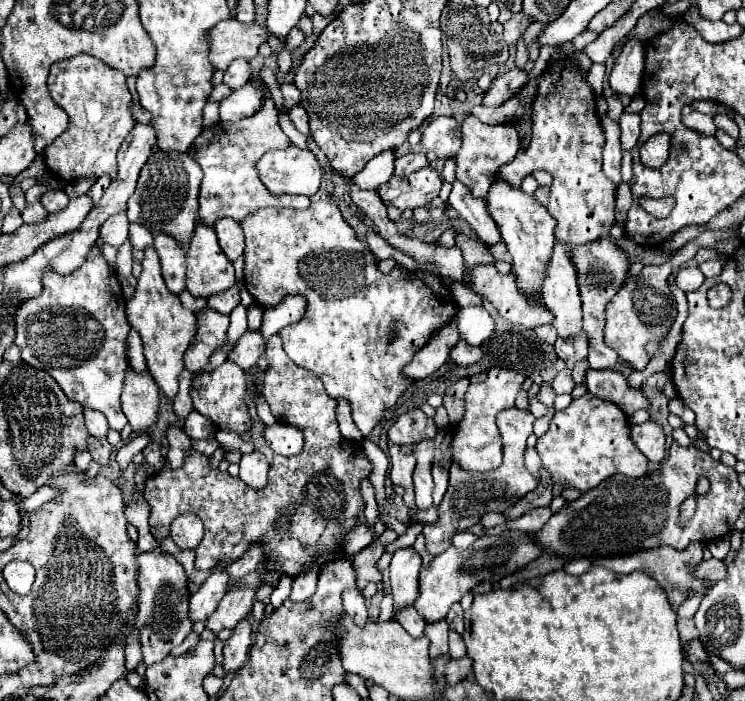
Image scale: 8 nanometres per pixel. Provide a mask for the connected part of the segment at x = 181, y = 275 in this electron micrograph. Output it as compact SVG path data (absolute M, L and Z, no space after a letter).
M154 234L154 248L160 256L162 276L172 294L182 294L186 284L186 252L184 248L166 234Z

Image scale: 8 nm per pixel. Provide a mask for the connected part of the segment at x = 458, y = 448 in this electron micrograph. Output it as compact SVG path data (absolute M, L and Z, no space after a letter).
M490 368L488 378L480 384L472 384L464 396L466 412L464 418L452 426L452 440L450 440L450 452L452 462L458 464L466 472L490 472L496 470L502 464L502 442L496 432L494 418L500 410L506 410L514 406L518 388L524 384L526 376L516 370L506 368Z

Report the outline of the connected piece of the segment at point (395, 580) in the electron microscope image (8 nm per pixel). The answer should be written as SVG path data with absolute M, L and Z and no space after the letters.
M400 548L394 552L394 558L390 562L390 588L392 588L392 598L394 598L394 620L398 618L398 614L406 608L412 606L416 596L418 596L418 572L422 568L422 558L416 550L412 548Z

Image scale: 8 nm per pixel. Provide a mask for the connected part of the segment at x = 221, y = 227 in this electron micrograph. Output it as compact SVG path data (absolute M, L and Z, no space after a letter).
M222 218L214 224L214 232L218 236L222 252L234 262L236 258L242 256L244 250L244 232L236 220Z

